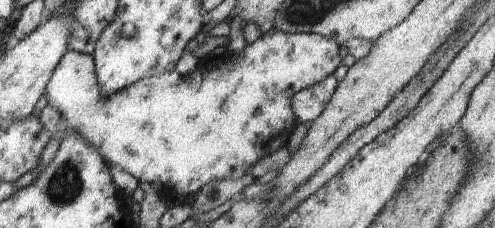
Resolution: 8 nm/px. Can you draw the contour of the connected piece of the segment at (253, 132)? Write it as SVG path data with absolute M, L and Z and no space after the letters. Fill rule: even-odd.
M271 29L262 37L259 37L252 44L246 44L243 50L243 55L239 60L231 58L225 59L219 66L211 66L200 64L198 69L189 76L180 76L176 71L170 73L163 73L158 77L147 77L138 80L135 84L121 89L112 95L105 96L102 90L98 87L98 80L94 70L94 58L92 55L80 53L77 51L69 51L63 55L59 64L55 67L50 81L47 83L45 94L48 104L53 105L61 116L68 122L67 131L74 131L78 136L82 136L82 140L91 145L101 155L101 158L107 164L115 165L134 176L139 182L149 182L153 184L161 184L161 194L167 199L168 205L185 204L192 202L192 196L203 188L206 184L213 181L225 180L228 178L241 178L246 174L247 168L251 164L255 164L259 159L270 155L278 148L288 145L290 135L296 126L296 118L292 109L292 96L301 92L306 87L312 87L314 84L319 84L324 78L330 77L334 74L337 67L341 65L343 50L342 46L335 43L334 40L325 38L317 33L282 33Z

